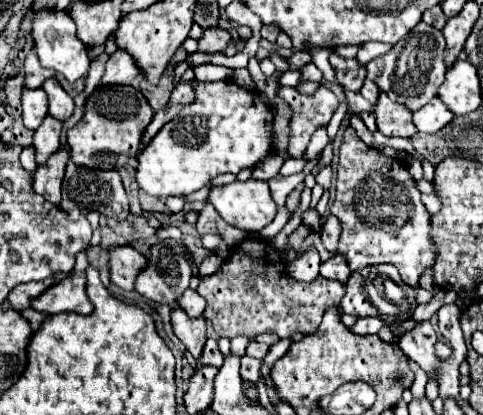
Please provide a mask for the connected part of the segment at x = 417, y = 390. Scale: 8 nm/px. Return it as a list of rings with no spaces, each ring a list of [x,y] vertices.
[[[408,359],[408,364],[415,374],[414,382],[411,386],[411,392],[414,399],[421,399],[425,394],[425,386],[428,381],[428,376],[425,371],[413,360]]]

